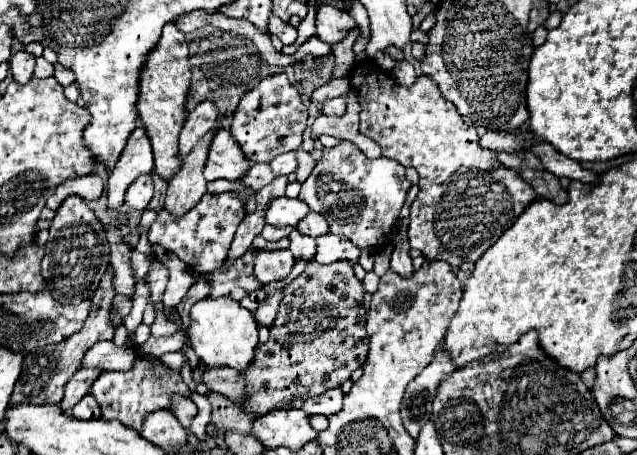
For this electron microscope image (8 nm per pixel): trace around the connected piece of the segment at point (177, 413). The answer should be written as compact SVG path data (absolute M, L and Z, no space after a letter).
M172 395L170 397L170 409L174 413L174 417L188 429L190 427L190 419L196 415L196 405L184 397L184 395Z

